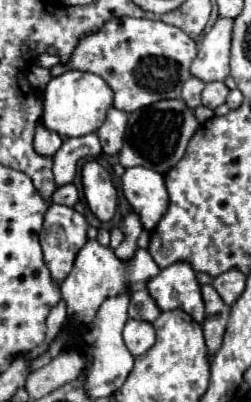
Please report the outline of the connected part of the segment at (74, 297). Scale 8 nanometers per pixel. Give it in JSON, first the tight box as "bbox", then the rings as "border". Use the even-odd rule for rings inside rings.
{"bbox":[61,240,161,324],"border":[[[89,240],[79,250],[69,276],[61,282],[61,294],[63,294],[63,300],[67,302],[67,314],[77,324],[89,324],[95,318],[105,298],[131,292],[133,286],[145,284],[149,278],[155,278],[159,272],[161,272],[159,266],[151,258],[151,254],[143,248],[137,248],[131,260],[121,260],[115,256],[113,248],[101,246],[97,240]]]}

